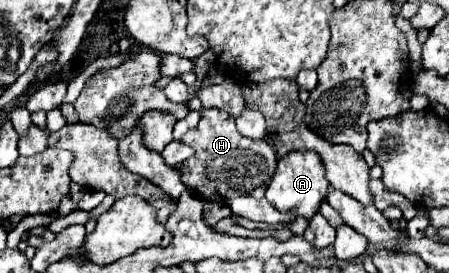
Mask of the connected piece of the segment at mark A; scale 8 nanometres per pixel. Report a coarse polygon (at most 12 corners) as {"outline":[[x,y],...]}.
{"outline":[[319,155],[279,157],[265,199],[311,219],[329,181]]}

